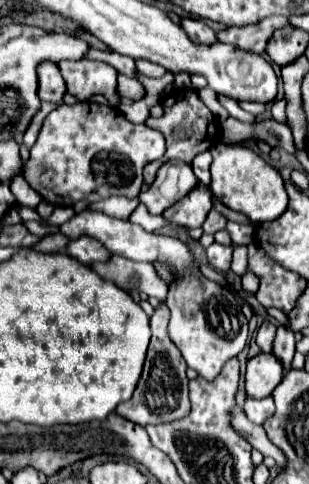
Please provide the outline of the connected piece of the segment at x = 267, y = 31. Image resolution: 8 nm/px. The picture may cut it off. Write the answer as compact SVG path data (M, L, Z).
M268 17L260 25L248 25L242 29L224 29L218 33L218 39L222 43L232 43L238 49L252 51L262 55L266 51L266 43L274 35L274 31L288 27L288 17Z

